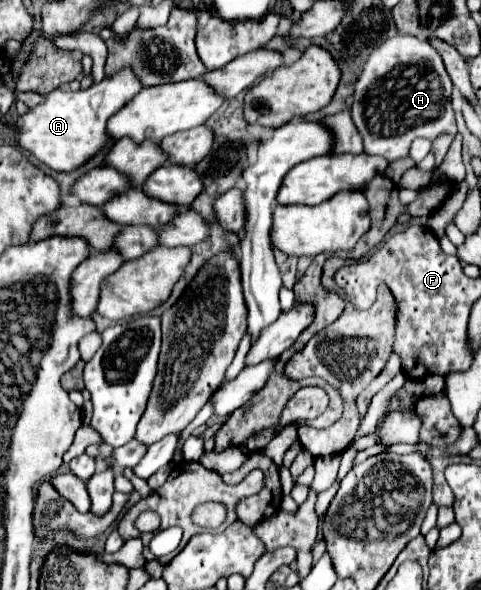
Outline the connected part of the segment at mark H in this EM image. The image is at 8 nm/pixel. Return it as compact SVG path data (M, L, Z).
M394 36L368 58L354 90L352 120L362 134L364 150L394 162L408 154L414 138L434 140L438 134L456 134L450 104L452 82L436 48L414 36Z

